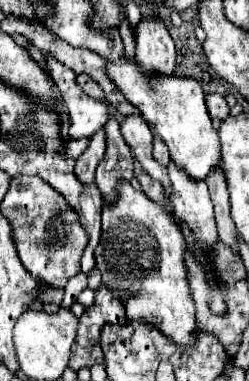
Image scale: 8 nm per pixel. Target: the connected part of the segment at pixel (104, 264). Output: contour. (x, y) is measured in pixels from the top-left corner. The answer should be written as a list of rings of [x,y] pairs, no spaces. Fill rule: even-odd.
[[[129,182],[121,184],[121,198],[117,198],[117,206],[103,208],[103,230],[99,246],[95,248],[95,262],[101,270],[103,284],[111,290],[125,306],[127,320],[139,320],[155,326],[163,336],[179,346],[193,346],[197,342],[197,320],[195,320],[195,302],[189,290],[187,266],[185,266],[185,240],[177,230],[173,216],[161,204],[149,200],[143,192],[133,190]]]

